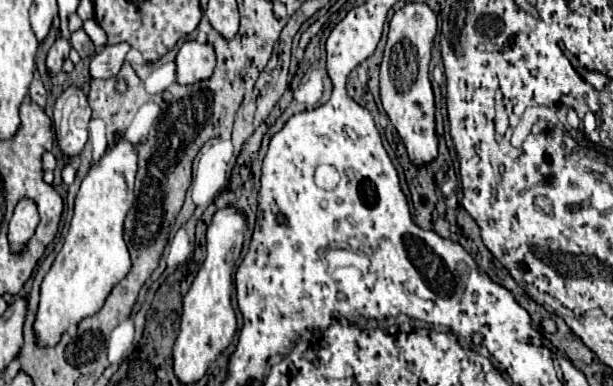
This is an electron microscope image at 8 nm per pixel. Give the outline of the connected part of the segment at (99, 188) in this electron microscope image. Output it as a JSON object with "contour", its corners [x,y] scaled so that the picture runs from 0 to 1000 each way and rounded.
{"contour":[[[189,342],[186,373],[173,383],[157,430],[147,430],[140,461],[134,466],[104,637],[69,731],[65,793],[55,834],[65,891],[91,891],[114,839],[157,813],[179,751],[209,710],[215,679],[199,617],[199,591],[206,549],[219,523],[222,435],[222,373]]]}

